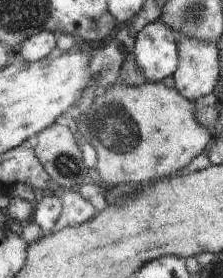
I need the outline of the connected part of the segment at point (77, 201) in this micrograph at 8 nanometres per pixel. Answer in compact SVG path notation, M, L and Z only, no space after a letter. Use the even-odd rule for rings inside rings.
M62 189L58 194L62 211L54 231L65 229L65 227L82 225L89 219L93 219L99 212L89 201L83 199L77 190Z

